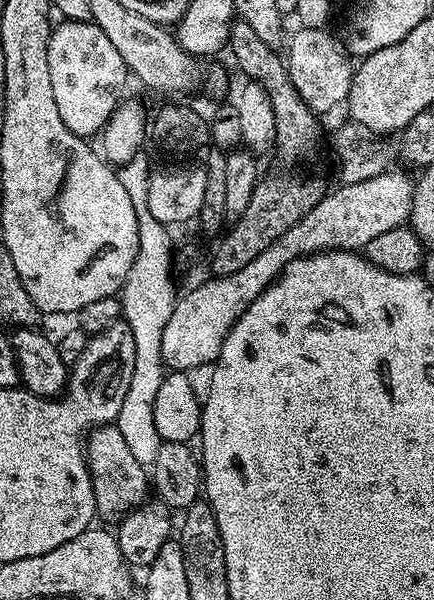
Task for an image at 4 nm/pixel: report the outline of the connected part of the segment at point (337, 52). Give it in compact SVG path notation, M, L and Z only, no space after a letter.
M298 26L296 30L289 39L289 55L287 54L291 81L301 100L311 110L318 113L333 111L340 103L342 106L348 100L355 70L354 60L344 42L337 35L337 39L333 35L328 35L328 30L303 26Z

